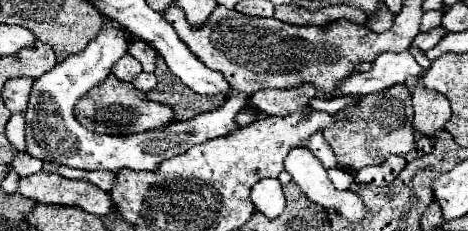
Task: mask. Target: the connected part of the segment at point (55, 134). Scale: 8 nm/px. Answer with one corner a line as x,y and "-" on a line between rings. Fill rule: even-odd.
104,21
102,31
92,39
84,51
78,55
70,55
64,61
56,63
46,75
38,77
30,91
28,109
24,113
26,117
26,151
28,155
60,163
76,169
108,169
118,173
120,169
132,169
132,171
156,171
162,161
176,157
180,153
186,153
192,145
206,143
216,137
230,135
238,129
236,125
236,113
249,102
250,95
236,91
230,95
224,103
224,107
214,109
210,113
200,113
188,121
174,121
166,127
146,131
146,133
134,133
134,135
100,135
84,129
76,117
74,117
74,103
88,93
92,87
102,83
110,73
112,65
128,53
128,45
132,43
132,33
126,31
120,23

